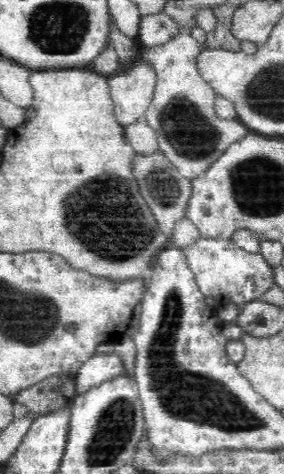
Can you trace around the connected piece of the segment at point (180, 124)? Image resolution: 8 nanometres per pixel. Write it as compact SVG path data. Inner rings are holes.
M186 31L165 45L148 48L148 56L157 72L157 85L153 101L143 118L155 130L158 149L188 180L205 173L229 145L254 133L238 118L220 118L217 114L217 90L205 81L200 72L200 59L205 50L204 44Z

